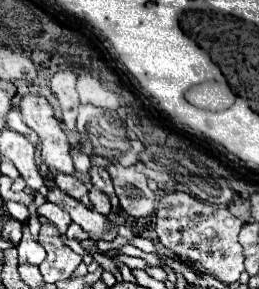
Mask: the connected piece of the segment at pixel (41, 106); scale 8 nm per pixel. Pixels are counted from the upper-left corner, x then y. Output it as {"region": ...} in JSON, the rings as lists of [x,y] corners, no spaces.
{"region":[[[26,94],[20,98],[18,110],[24,116],[28,128],[32,128],[42,142],[44,162],[64,174],[74,174],[74,164],[70,158],[70,144],[62,132],[58,120],[54,118],[52,106],[46,98],[36,94]]]}

